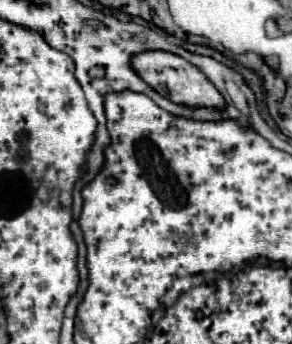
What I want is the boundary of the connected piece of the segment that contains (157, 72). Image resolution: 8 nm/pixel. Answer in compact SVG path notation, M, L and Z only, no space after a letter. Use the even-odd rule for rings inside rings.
M142 51L132 55L130 59L130 67L154 89L154 91L162 91L164 97L168 97L174 103L182 103L188 107L224 107L224 97L218 93L218 89L214 89L214 85L210 85L210 81L206 79L206 75L194 67L192 63L188 63L186 59L168 53L168 51Z

